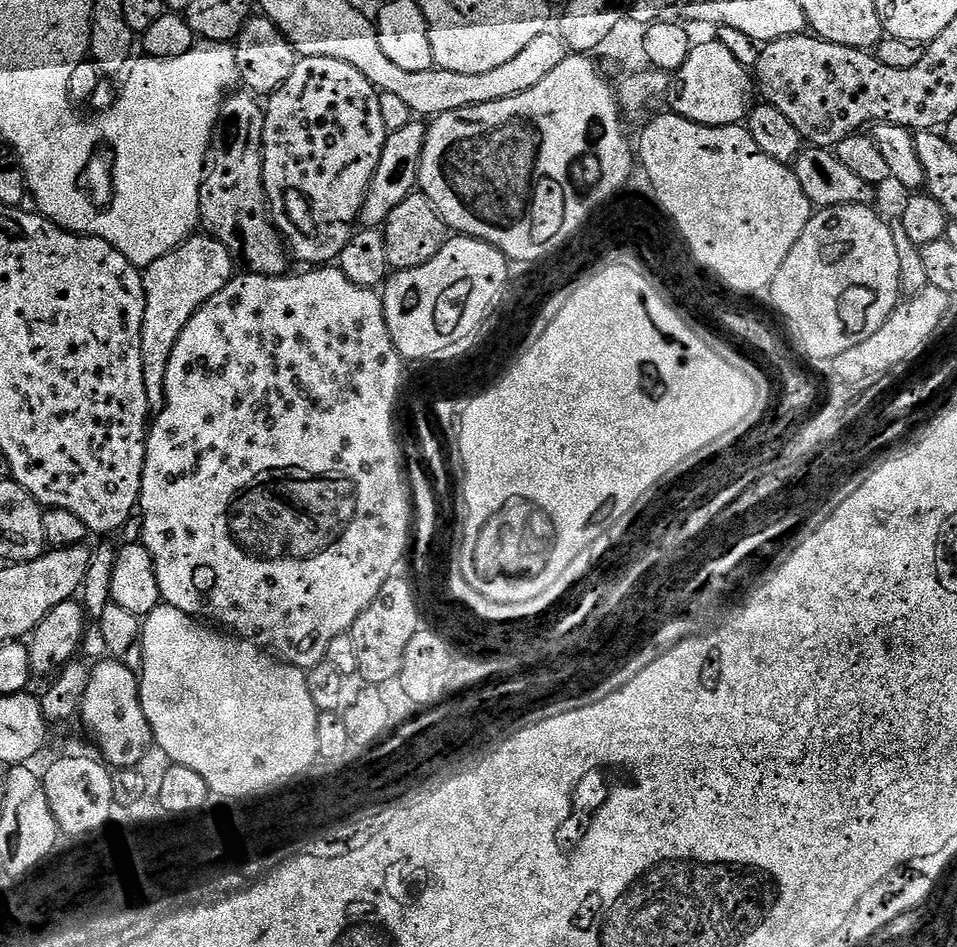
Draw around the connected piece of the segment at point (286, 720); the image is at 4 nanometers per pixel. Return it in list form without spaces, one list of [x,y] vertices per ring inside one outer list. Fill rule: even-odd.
[[[161,603],[159,608],[155,608],[149,616],[143,617],[142,620],[142,644],[144,642],[144,669],[139,669],[138,679],[140,681],[140,701],[142,702],[142,710],[146,714],[146,718],[150,722],[152,727],[152,738],[155,747],[161,748],[166,755],[169,756],[169,761],[172,764],[181,764],[186,766],[190,770],[195,770],[196,773],[202,774],[202,778],[206,778],[206,786],[209,792],[217,792],[218,794],[226,794],[228,798],[256,798],[259,797],[259,792],[264,792],[267,788],[272,788],[275,784],[284,784],[287,780],[292,780],[295,776],[300,776],[312,763],[317,763],[320,751],[318,750],[318,718],[320,713],[316,711],[314,706],[314,698],[310,698],[310,690],[308,689],[308,677],[305,669],[296,668],[294,665],[287,663],[275,655],[269,654],[265,649],[261,648],[260,645],[252,643],[251,640],[245,640],[243,638],[237,638],[232,634],[225,634],[223,631],[217,630],[215,627],[209,626],[207,623],[201,622],[197,617],[187,616],[182,610],[178,610],[174,606],[170,606],[166,603]]]

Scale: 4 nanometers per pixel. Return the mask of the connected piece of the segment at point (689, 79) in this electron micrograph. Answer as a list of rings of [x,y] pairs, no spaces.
[[[717,39],[693,45],[686,62],[673,79],[668,95],[669,109],[688,121],[721,128],[740,124],[754,104],[754,84],[749,71]]]

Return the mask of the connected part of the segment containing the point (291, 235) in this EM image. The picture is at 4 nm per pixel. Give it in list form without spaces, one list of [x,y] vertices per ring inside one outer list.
[[[306,56],[297,59],[294,74],[290,74],[290,78],[286,78],[286,82],[277,92],[267,97],[264,109],[264,189],[268,195],[268,206],[273,224],[284,237],[284,243],[289,253],[295,259],[297,256],[302,263],[308,264],[304,266],[331,265],[333,262],[339,261],[342,250],[346,250],[346,246],[357,231],[360,211],[364,205],[370,182],[378,170],[378,162],[382,158],[382,150],[388,133],[386,122],[382,122],[380,92],[366,78],[366,74],[361,74],[359,70],[354,70],[354,66],[350,66],[350,62],[342,62],[338,58]]]

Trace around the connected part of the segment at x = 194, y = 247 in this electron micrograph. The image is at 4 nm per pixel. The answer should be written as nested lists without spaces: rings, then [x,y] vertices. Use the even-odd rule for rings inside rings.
[[[193,234],[173,252],[143,269],[146,314],[142,322],[142,378],[146,382],[149,409],[163,408],[170,354],[174,354],[174,346],[193,314],[231,282],[232,267],[234,261],[222,242],[210,234]]]

